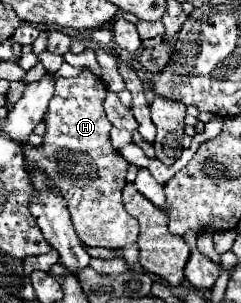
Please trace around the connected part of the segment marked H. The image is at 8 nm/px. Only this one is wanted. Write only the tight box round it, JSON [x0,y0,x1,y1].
[24,69,138,249]

